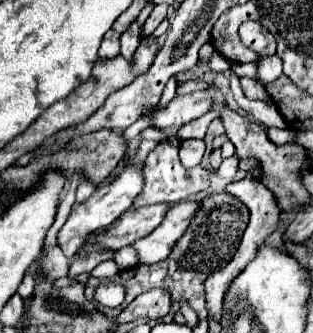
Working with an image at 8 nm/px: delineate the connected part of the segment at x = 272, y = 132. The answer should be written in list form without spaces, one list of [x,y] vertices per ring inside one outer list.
[[[267,128],[267,134],[269,134],[269,140],[275,142],[275,144],[287,144],[291,142],[291,134],[289,130],[281,130],[281,128]]]

